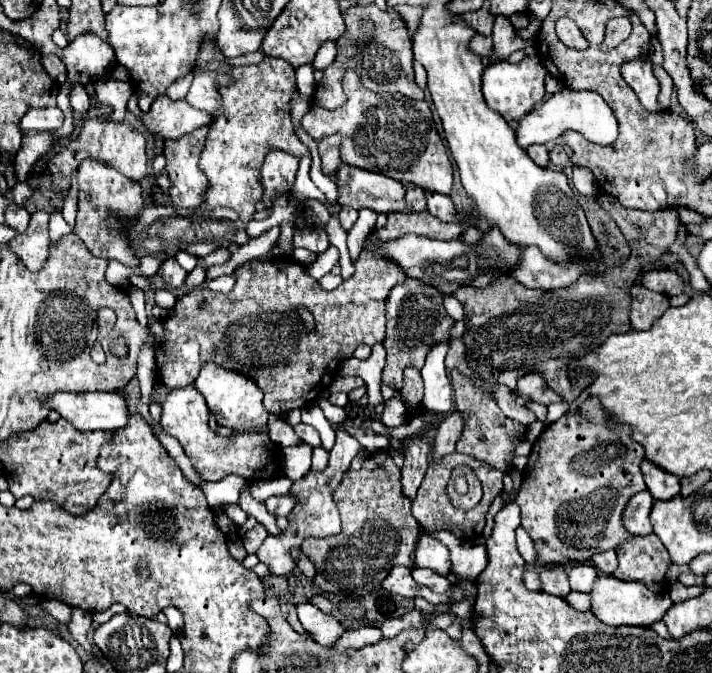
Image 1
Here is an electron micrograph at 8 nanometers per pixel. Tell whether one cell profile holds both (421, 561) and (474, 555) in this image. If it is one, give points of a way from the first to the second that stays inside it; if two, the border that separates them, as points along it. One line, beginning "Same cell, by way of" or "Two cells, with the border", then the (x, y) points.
Two cells, with the border (429, 533), (430, 536), (433, 536), (435, 537), (435, 539), (438, 539), (440, 542), (443, 542), (448, 547), (448, 550), (450, 550), (452, 571)

